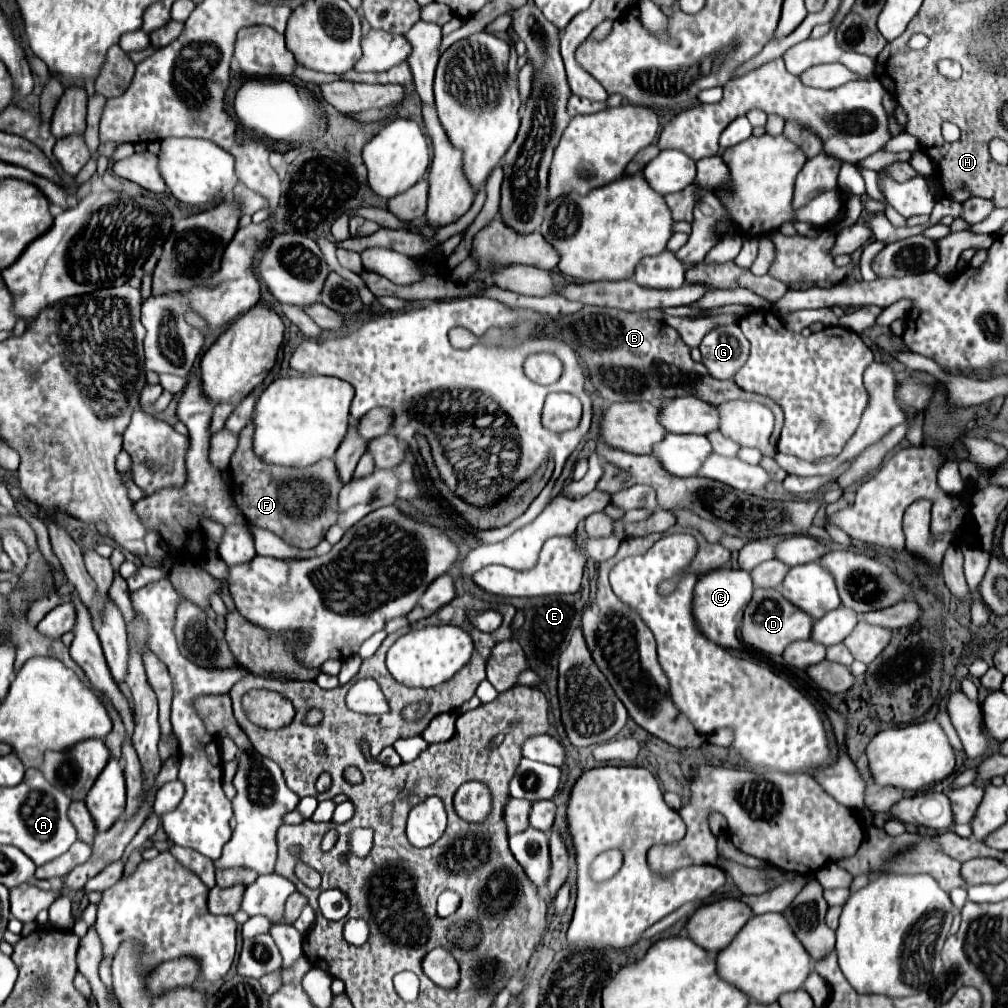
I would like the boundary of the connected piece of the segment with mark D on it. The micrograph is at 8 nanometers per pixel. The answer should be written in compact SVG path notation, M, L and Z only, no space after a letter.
M757 588L743 614L741 638L745 644L761 650L767 656L781 656L783 650L791 642L807 640L811 636L811 628L813 628L813 620L805 612L795 608L793 604L783 600L779 590L759 590Z

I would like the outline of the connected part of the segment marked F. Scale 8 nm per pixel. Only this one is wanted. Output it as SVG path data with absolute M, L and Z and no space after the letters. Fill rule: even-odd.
M253 424L239 434L239 446L231 456L231 490L243 514L259 528L271 530L287 544L297 548L315 548L325 532L337 522L337 496L343 486L335 462L323 458L309 468L289 468L267 464L253 452ZM309 510L309 518L307 518Z

